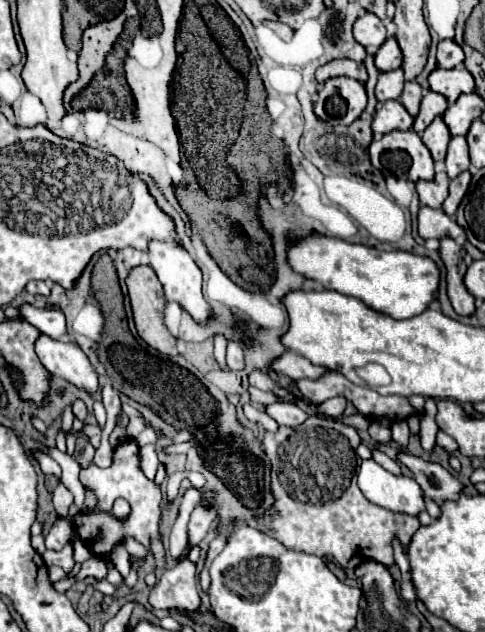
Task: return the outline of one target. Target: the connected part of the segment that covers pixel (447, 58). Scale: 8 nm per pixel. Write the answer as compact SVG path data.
M440 41L436 59L438 59L438 67L442 67L442 69L456 69L464 61L464 51L454 41Z

